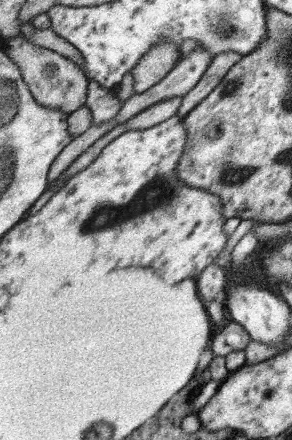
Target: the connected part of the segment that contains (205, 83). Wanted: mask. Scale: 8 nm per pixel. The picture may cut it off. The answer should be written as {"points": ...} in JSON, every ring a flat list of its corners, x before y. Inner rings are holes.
{"points":[[221,52,212,58,208,70,203,74,199,83,195,88,191,88,189,92,182,96,182,103,177,110,177,114,185,117,187,113,204,99,208,94,213,92,213,89,221,83,221,80,227,75,227,72,241,59,243,55,239,52]]}

